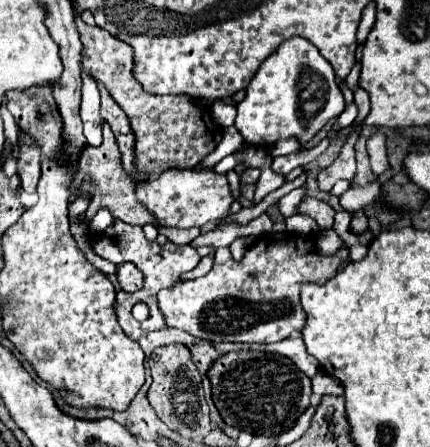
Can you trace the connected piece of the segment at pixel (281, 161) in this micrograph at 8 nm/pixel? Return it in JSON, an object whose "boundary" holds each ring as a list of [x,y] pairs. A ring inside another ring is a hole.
{"boundary":[[[327,137],[316,147],[306,152],[292,153],[288,154],[288,156],[276,156],[274,162],[272,162],[272,170],[278,172],[278,174],[284,174],[284,176],[286,176],[286,174],[292,172],[296,166],[304,166],[304,164],[312,162],[314,158],[318,158],[320,154],[325,152],[332,140],[333,139]]]}

